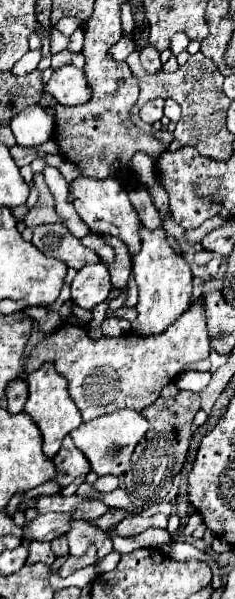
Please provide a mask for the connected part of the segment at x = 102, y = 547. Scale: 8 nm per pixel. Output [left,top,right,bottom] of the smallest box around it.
[67,520,113,562]

